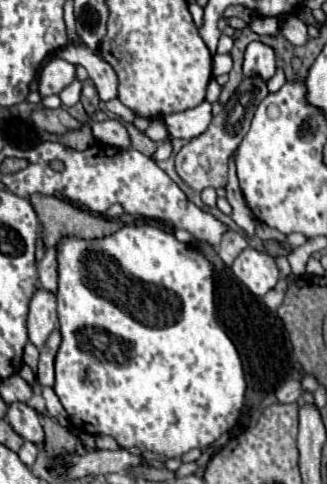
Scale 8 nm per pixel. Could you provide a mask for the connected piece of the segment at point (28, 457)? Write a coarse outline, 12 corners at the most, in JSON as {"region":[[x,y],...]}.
{"region":[[24,442],[20,452],[20,460],[26,466],[34,464],[38,446],[32,442]]}

